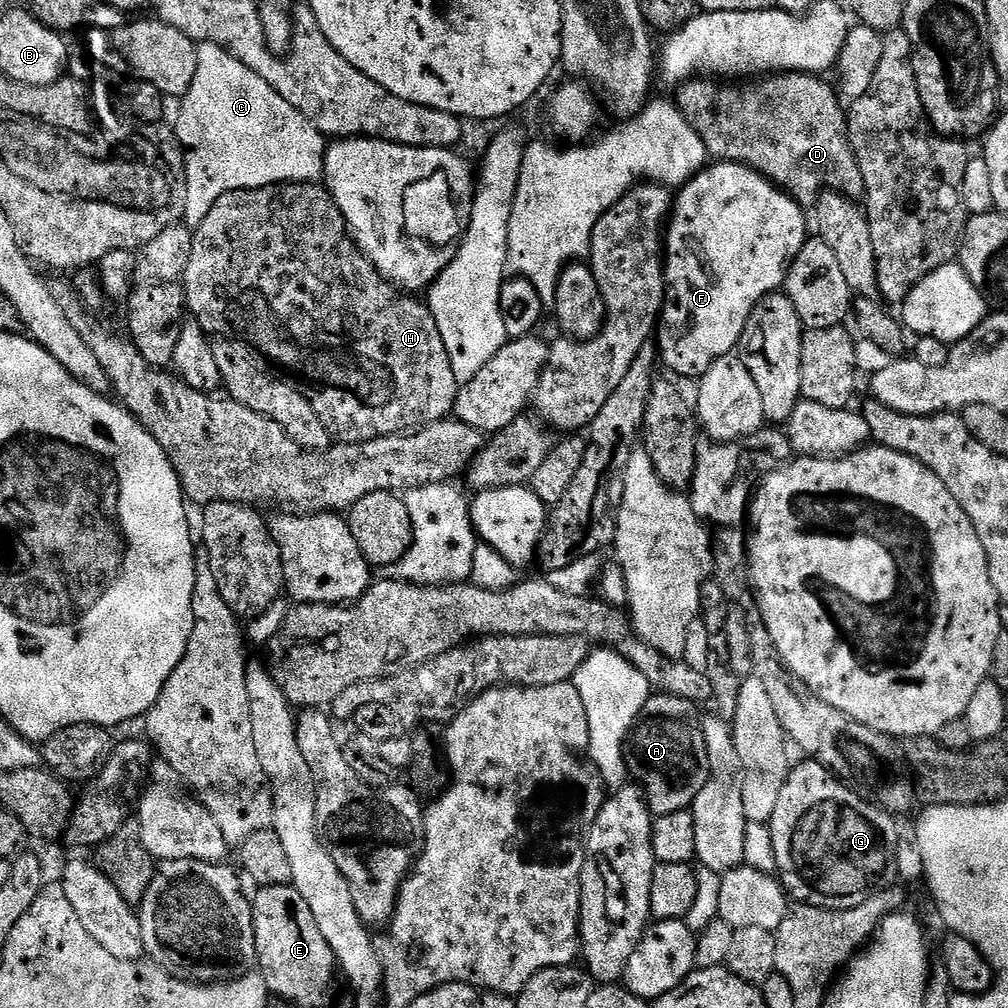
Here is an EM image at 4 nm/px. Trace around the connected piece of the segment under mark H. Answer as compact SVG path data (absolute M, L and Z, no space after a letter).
M319 183L271 184L261 188L239 188L222 194L222 198L214 202L210 214L206 214L201 224L195 225L190 262L184 271L182 283L187 311L200 329L208 333L209 337L238 340L248 345L275 375L287 384L293 384L310 402L310 406L314 406L314 414L322 418L322 426L326 426L333 441L361 444L383 436L408 434L426 424L445 419L455 409L458 381L450 366L450 354L446 354L446 342L442 342L442 334L438 330L436 319L432 317L431 308L427 303L420 301L419 304L415 295L401 294L396 285L391 284L365 258L364 251L352 239L348 223L342 218L332 195Z

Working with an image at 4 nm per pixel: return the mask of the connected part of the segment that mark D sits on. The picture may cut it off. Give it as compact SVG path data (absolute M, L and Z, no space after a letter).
M782 72L768 74L751 82L736 83L717 82L712 78L693 78L683 81L678 91L680 93L674 96L674 103L686 122L694 126L713 161L744 164L747 168L752 168L802 206L815 204L825 190L838 192L849 198L864 196L862 170L858 170L854 150L848 141L845 105L835 87L829 81L827 84L819 75Z

